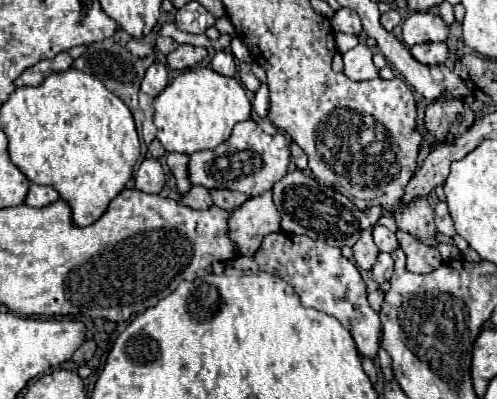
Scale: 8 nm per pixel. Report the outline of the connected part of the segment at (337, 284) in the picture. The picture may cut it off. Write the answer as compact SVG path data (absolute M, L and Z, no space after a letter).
M280 231L280 233L266 235L260 249L256 251L252 259L246 259L244 263L244 257L240 257L234 261L234 265L240 269L244 269L244 265L250 269L254 267L254 269L278 275L280 279L286 279L286 283L290 283L294 291L300 295L300 301L304 307L312 307L336 317L354 337L360 355L366 355L372 359L376 357L378 333L382 327L380 317L368 305L366 285L360 277L358 267L350 259L342 257L338 247L332 247L320 239L310 239L306 235L290 235Z

